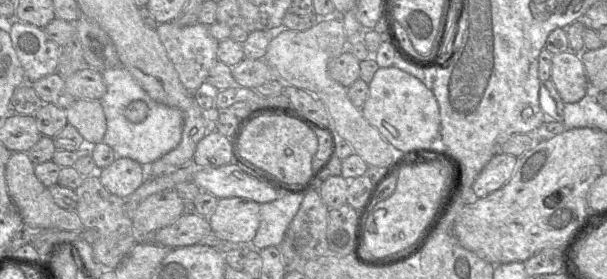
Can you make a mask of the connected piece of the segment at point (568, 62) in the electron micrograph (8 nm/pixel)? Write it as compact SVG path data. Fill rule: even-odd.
M570 50L553 54L550 80L564 103L574 103L589 93L580 54Z

